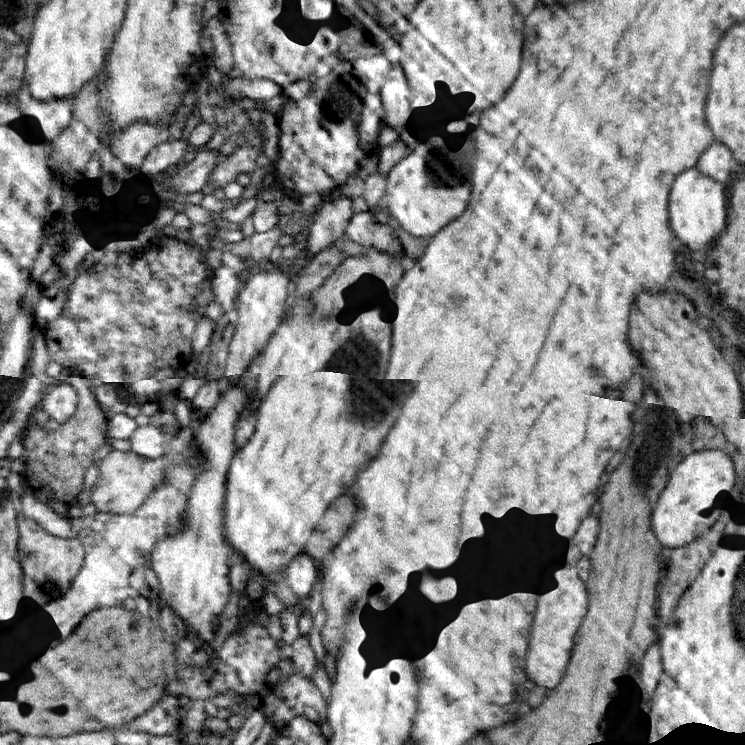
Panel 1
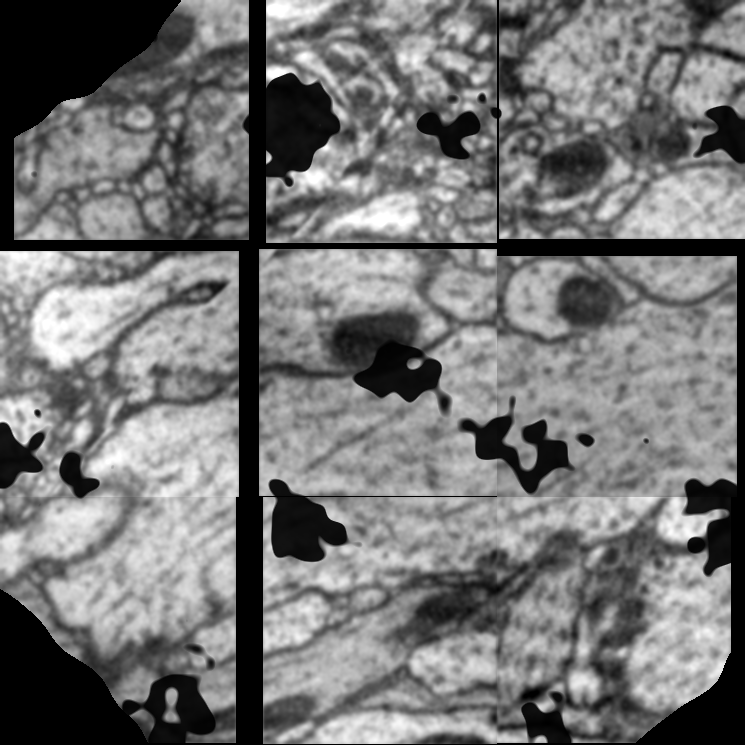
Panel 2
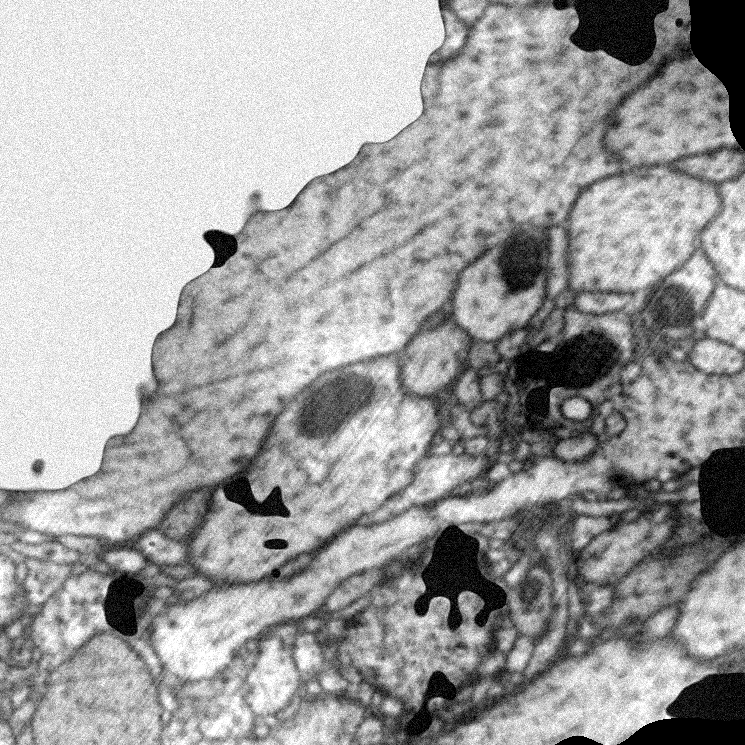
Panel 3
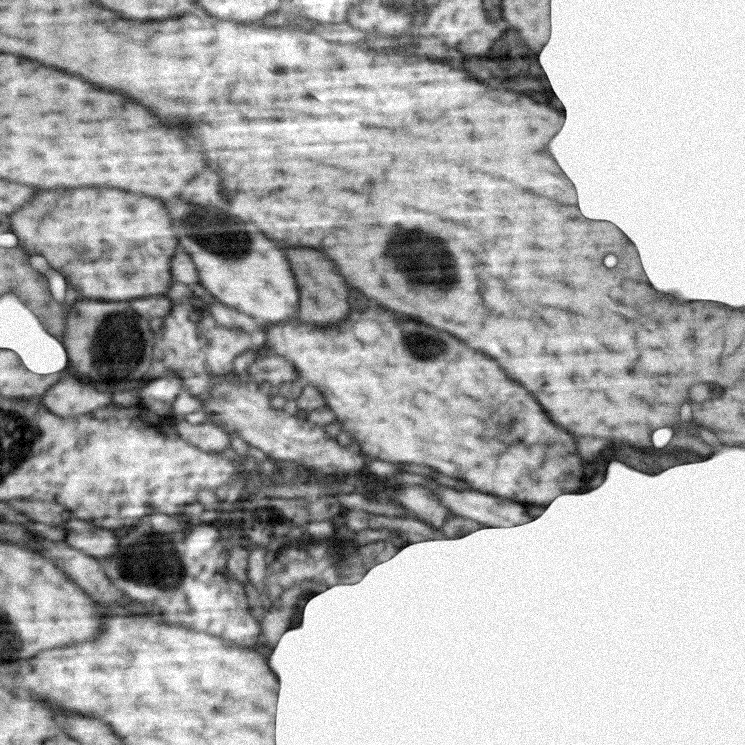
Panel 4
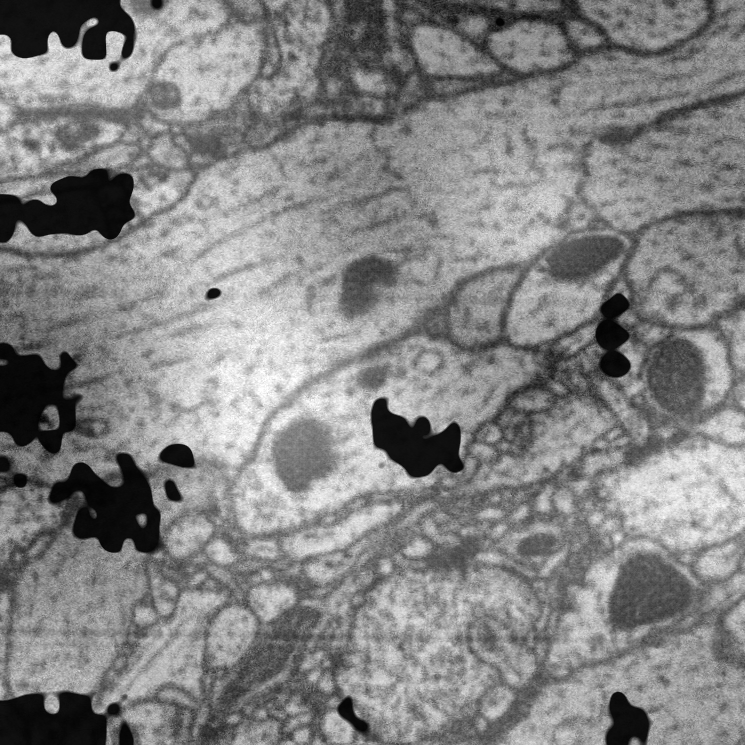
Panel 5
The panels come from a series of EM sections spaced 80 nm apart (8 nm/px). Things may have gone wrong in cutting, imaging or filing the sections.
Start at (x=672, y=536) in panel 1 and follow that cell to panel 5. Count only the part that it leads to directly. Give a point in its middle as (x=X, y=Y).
(x=196, y=79)

